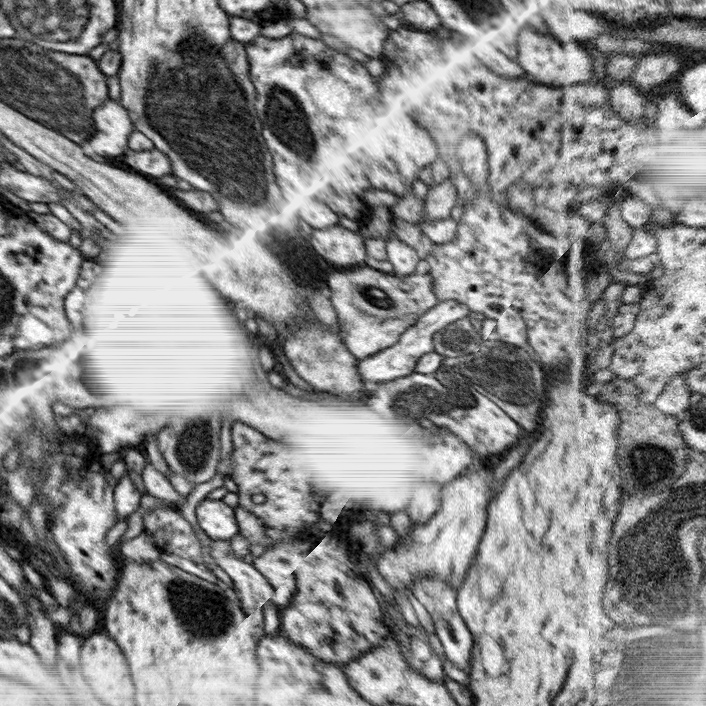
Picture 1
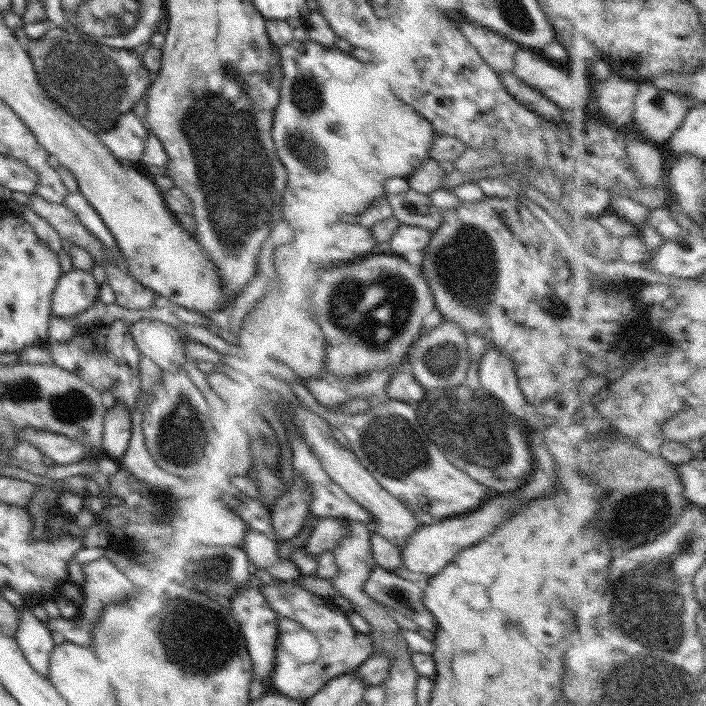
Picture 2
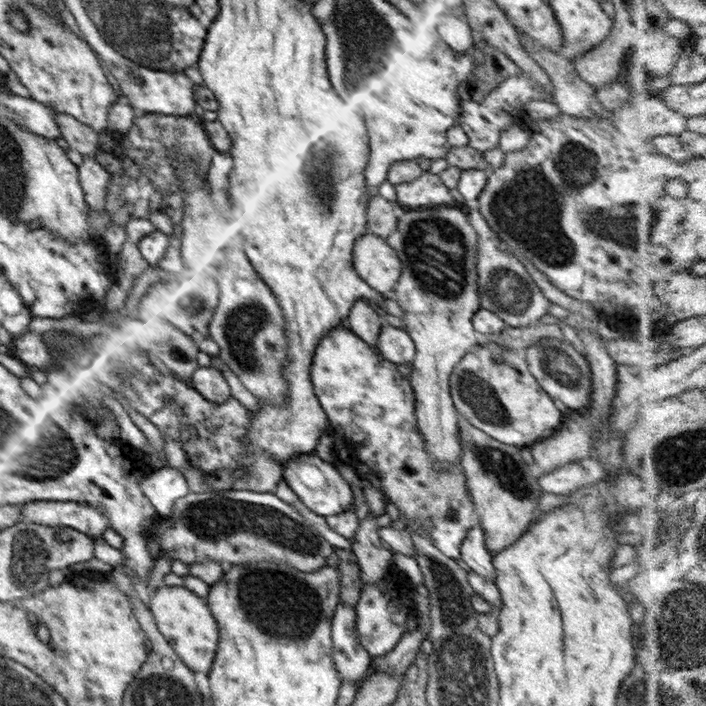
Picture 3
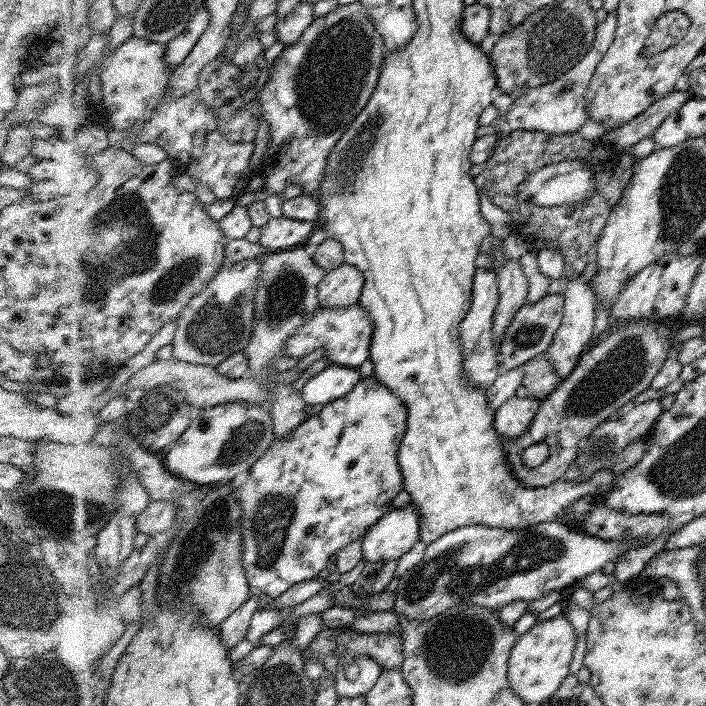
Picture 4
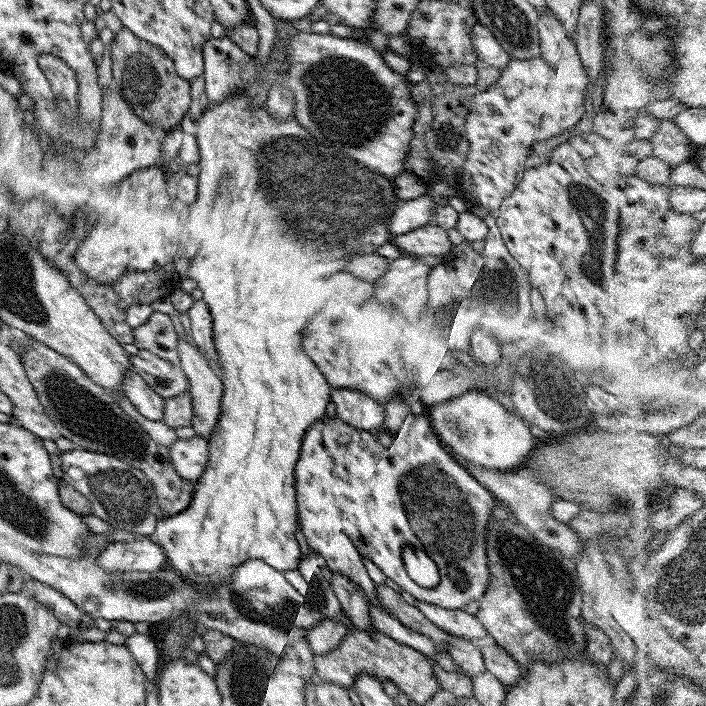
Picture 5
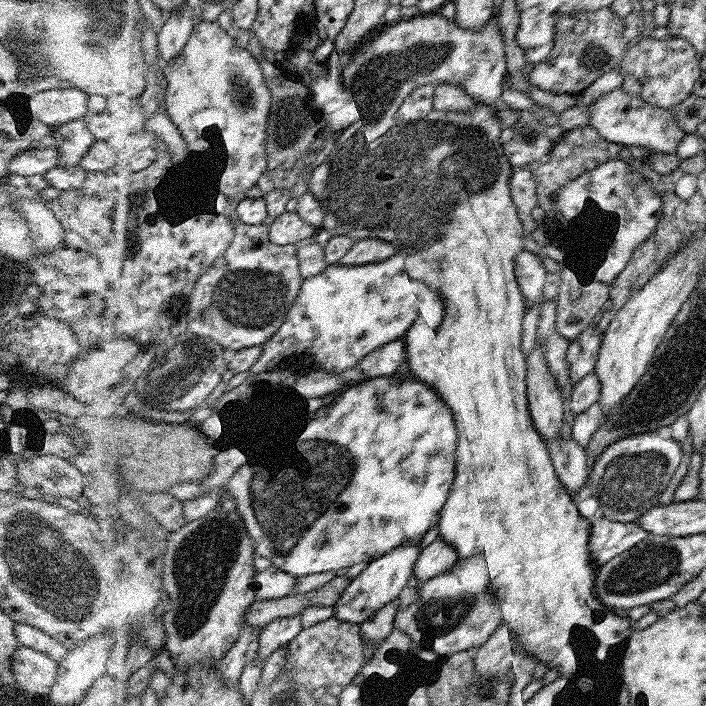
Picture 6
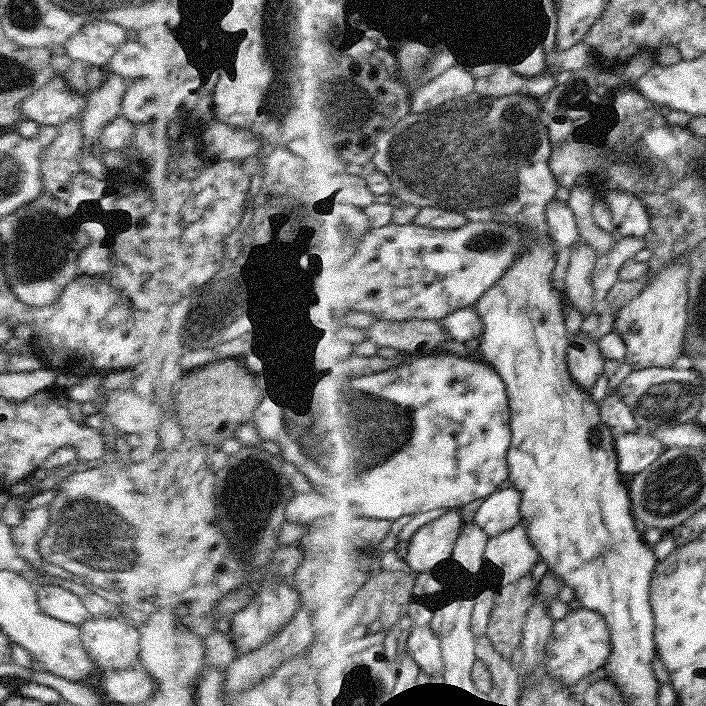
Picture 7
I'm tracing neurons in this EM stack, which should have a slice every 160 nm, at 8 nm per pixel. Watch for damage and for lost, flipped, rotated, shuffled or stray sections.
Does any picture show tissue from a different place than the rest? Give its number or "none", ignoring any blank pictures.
none

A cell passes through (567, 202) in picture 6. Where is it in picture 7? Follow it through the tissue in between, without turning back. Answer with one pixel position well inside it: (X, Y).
(629, 217)

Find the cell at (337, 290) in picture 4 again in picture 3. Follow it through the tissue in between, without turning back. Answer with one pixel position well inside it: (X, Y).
(377, 263)

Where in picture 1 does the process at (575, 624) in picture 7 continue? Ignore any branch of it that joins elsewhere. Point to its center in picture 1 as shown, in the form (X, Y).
(103, 664)

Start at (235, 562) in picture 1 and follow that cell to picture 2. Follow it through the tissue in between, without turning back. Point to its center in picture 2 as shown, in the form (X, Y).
(259, 625)

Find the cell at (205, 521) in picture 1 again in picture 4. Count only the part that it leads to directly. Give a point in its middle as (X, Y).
(387, 540)

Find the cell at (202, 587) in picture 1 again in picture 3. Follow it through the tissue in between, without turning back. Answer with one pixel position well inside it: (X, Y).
(274, 685)

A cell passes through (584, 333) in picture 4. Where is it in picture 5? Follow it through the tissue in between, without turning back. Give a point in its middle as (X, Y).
(151, 405)

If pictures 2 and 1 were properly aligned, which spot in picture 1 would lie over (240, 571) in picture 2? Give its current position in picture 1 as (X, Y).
(243, 562)

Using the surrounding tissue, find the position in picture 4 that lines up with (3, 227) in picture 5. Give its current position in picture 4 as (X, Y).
(689, 160)

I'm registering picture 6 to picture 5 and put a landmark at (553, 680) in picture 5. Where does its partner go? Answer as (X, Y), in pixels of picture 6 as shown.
(202, 653)

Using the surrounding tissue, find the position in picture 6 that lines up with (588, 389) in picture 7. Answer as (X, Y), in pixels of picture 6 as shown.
(546, 461)

